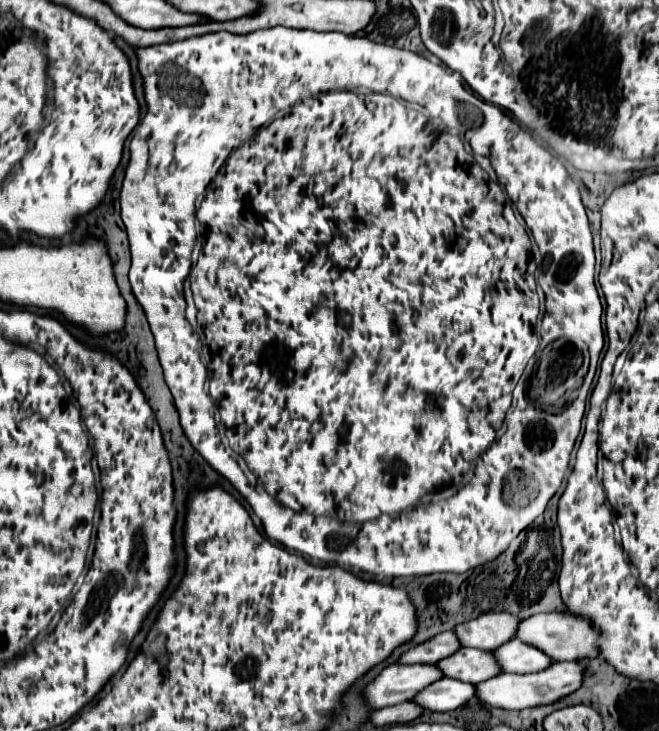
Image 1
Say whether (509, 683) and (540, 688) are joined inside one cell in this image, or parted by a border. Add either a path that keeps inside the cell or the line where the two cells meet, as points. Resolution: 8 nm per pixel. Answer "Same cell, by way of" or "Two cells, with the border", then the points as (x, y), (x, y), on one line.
Same cell, by way of (523, 689)

